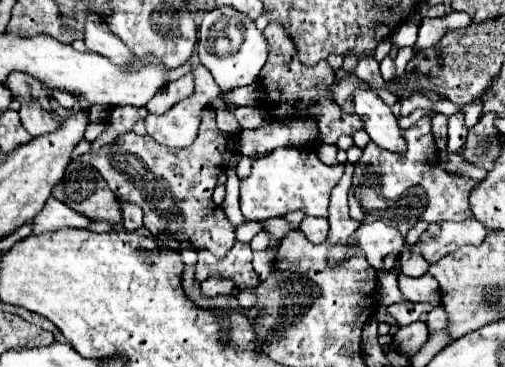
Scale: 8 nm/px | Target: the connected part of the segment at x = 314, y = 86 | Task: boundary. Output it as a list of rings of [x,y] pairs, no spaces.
[[[276,22],[268,24],[264,34],[266,34],[270,56],[266,60],[266,66],[260,70],[262,96],[258,98],[258,102],[268,112],[270,120],[282,122],[282,120],[294,120],[294,118],[314,118],[318,120],[318,134],[320,134],[318,140],[332,146],[336,146],[340,136],[344,134],[352,136],[356,130],[362,130],[362,120],[356,114],[346,116],[336,104],[332,104],[334,100],[330,98],[328,88],[332,86],[334,72],[330,70],[328,62],[318,62],[314,68],[300,64],[294,42],[284,32],[284,28]]]

